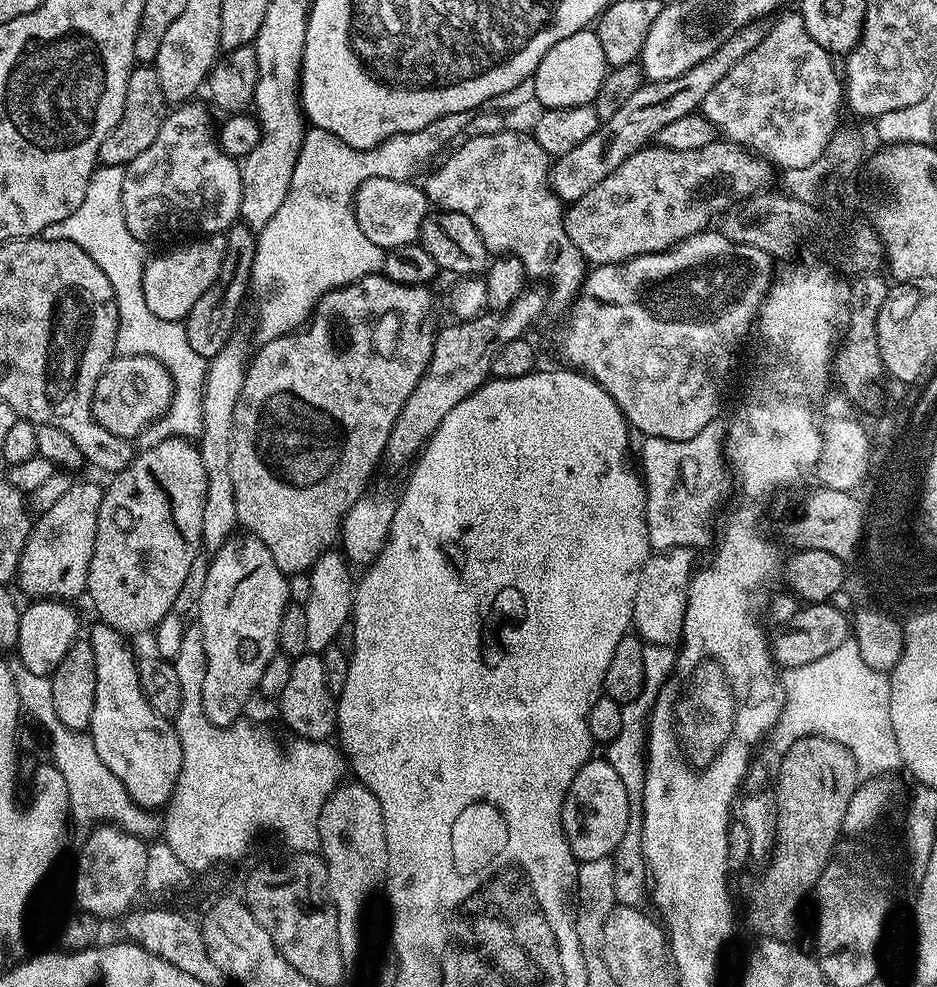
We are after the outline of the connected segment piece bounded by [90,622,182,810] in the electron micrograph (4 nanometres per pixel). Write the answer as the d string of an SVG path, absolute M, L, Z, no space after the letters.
M96 622L90 639L96 671L94 714L90 725L94 750L98 750L98 758L106 762L114 778L126 786L130 798L134 798L138 806L163 809L172 797L182 770L182 746L173 721L167 716L159 716L150 702L146 702L136 669L138 656L128 649L125 633Z

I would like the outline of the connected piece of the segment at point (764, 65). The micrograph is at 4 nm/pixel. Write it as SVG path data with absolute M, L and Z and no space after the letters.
M792 10L792 13L789 14L789 16L784 16L781 18L780 21L777 22L776 25L773 26L773 28L769 27L767 31L765 31L764 37L762 38L762 42L758 42L758 46L754 46L754 50L750 50L750 54L746 54L746 58L742 58L741 60L736 63L736 65L730 70L730 74L726 74L726 78L722 78L722 82L718 82L718 86L714 86L714 90L710 90L710 94L706 94L706 98L704 99L703 105L702 105L702 114L707 118L709 122L712 123L716 127L717 133L723 139L734 143L739 144L740 147L748 149L749 152L756 153L757 156L762 157L763 160L768 161L769 164L775 166L777 169L783 170L786 168L806 168L810 167L811 164L815 163L816 161L819 161L821 157L824 155L823 152L827 150L828 143L832 144L834 137L837 135L838 129L836 130L836 127L840 124L840 108L842 112L842 105L845 103L846 97L844 94L844 85L842 83L842 76L841 73L838 71L837 65L836 68L834 65L832 65L833 57L830 55L828 51L826 51L825 48L822 46L818 46L818 42L814 42L814 38L810 38L810 30L806 30L806 22L799 14L799 11Z

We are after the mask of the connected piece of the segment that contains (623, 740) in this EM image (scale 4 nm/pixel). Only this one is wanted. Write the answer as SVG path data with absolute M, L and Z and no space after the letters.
M645 643L642 662L646 662L642 694L638 694L634 702L623 705L622 734L618 734L614 742L606 745L606 759L610 762L610 766L614 766L618 778L622 778L622 786L626 786L626 794L630 802L630 818L626 826L626 834L622 834L622 842L616 847L614 853L616 898L624 906L640 906L643 905L643 900L646 900L646 885L649 883L649 878L640 841L644 817L642 798L644 797L644 765L646 763L646 721L660 688L666 683L668 675L672 673L672 667L676 664L676 652L666 646Z

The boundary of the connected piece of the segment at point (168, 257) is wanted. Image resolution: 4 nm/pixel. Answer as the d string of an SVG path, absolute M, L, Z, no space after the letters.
M223 235L201 237L183 244L186 245L154 259L151 257L144 265L142 294L146 298L146 306L150 306L158 318L184 322L198 298L210 290L219 276L226 248Z

